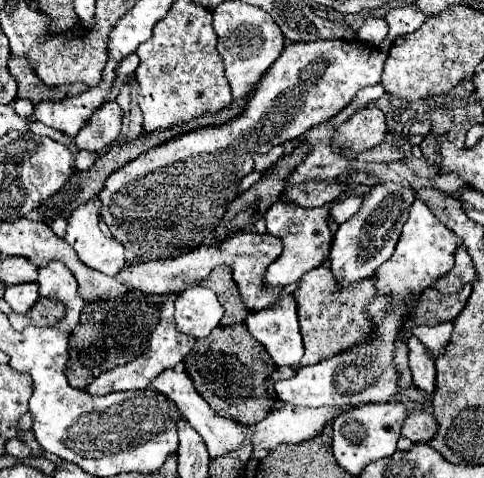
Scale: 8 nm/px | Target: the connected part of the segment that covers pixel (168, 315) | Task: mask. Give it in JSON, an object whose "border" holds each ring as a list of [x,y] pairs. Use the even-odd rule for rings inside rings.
{"border":[[[170,294],[168,300],[162,306],[162,314],[160,314],[160,322],[154,328],[154,332],[150,334],[150,342],[148,348],[144,350],[144,354],[140,354],[136,360],[124,364],[124,366],[116,366],[108,372],[104,372],[102,376],[98,376],[92,384],[88,384],[86,392],[92,396],[104,396],[110,392],[126,392],[126,390],[144,390],[152,378],[156,378],[160,372],[174,368],[176,364],[180,364],[184,360],[184,356],[190,352],[190,348],[194,346],[194,340],[186,334],[180,334],[176,330],[176,320],[174,320],[174,300],[178,294]]]}

